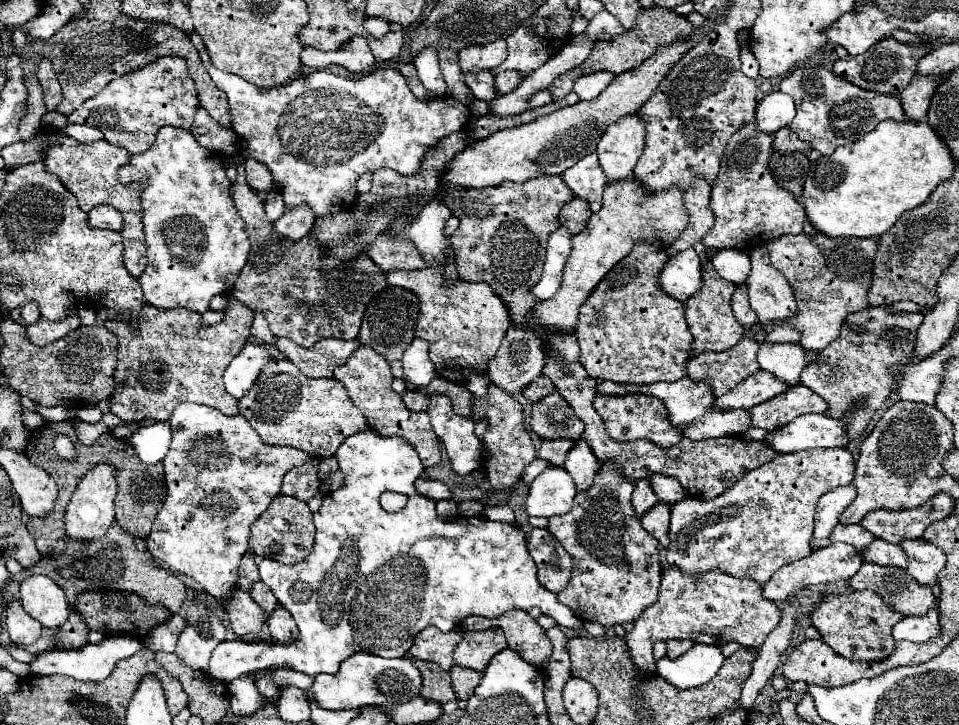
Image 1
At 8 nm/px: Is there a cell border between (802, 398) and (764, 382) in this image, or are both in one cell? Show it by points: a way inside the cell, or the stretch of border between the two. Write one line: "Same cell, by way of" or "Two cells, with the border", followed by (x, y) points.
Two cells, with the border (747, 410), (760, 403), (764, 403), (764, 401), (773, 399), (776, 395), (789, 391), (793, 386)

